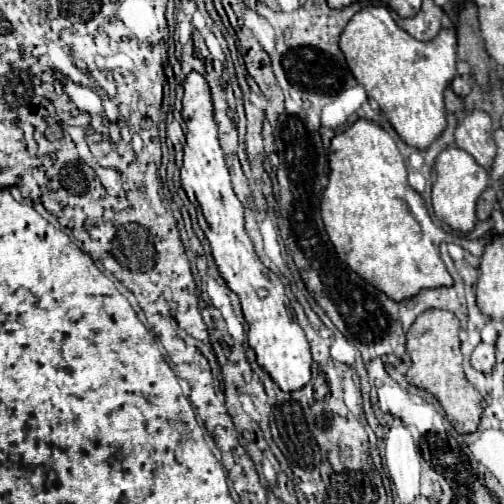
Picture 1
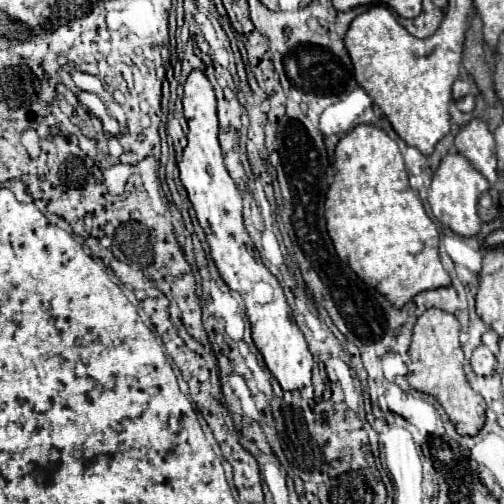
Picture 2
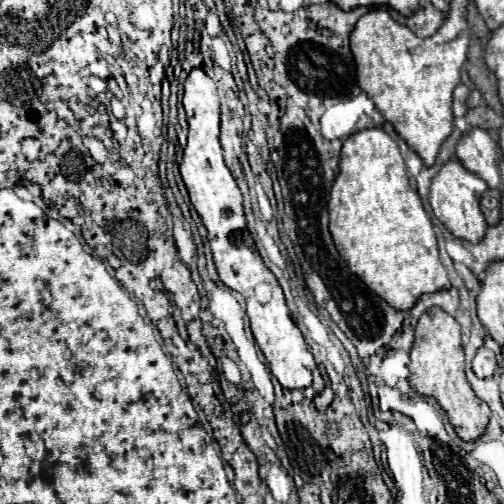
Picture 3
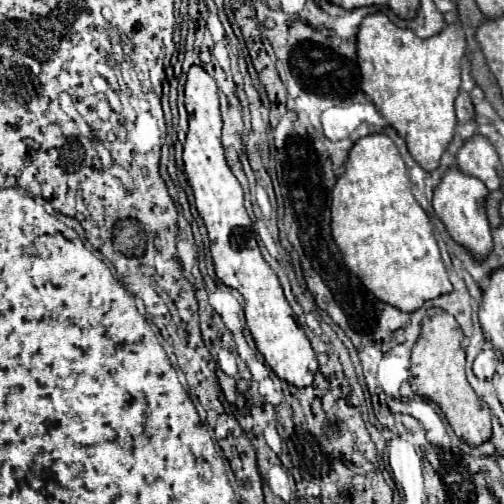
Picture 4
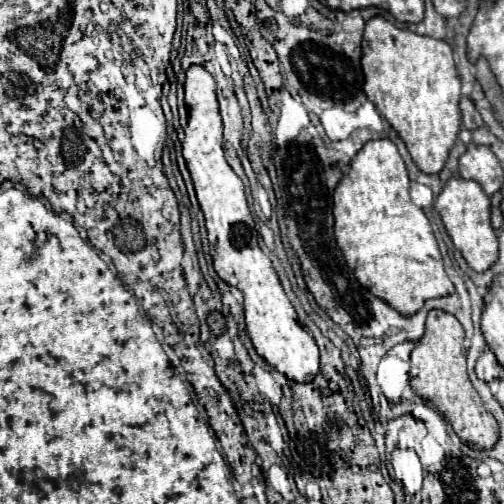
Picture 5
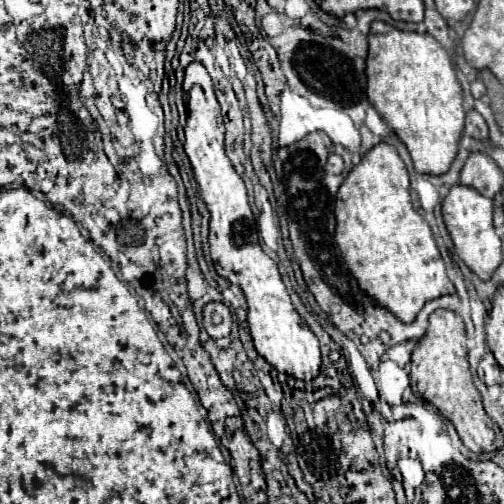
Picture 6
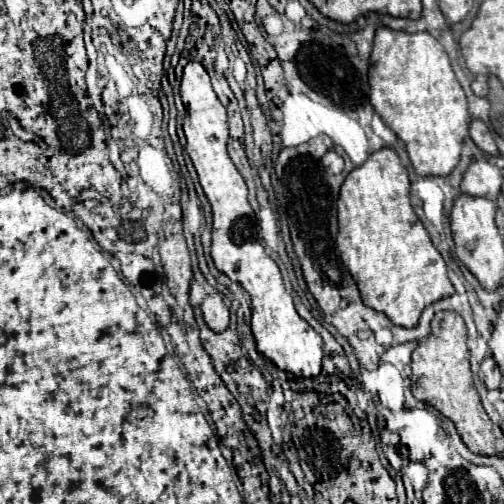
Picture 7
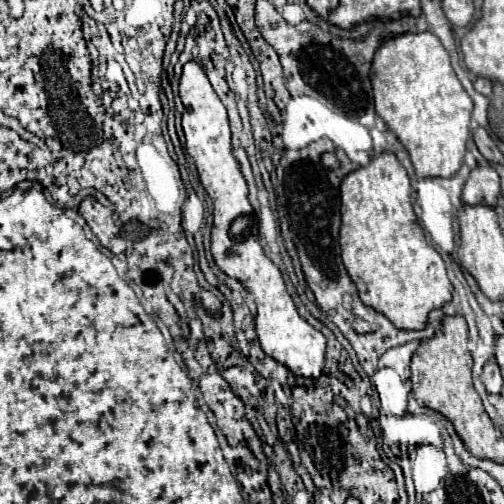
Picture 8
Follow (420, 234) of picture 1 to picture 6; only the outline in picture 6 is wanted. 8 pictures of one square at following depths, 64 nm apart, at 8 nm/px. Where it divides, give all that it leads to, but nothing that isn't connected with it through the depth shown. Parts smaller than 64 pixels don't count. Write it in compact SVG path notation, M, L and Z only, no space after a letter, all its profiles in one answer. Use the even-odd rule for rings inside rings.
M378 144L352 168L336 196L336 244L358 286L400 322L414 322L426 302L456 292L446 276L426 220L410 202L410 180L402 158L390 144Z

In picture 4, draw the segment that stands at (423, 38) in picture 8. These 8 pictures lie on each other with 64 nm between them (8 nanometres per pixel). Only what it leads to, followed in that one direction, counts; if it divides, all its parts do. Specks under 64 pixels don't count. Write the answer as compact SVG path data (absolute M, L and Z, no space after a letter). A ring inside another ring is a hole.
M376 12L368 14L362 20L358 32L358 64L362 72L362 90L382 112L388 124L394 126L396 132L406 140L408 152L426 172L438 168L444 150L454 138L454 128L458 122L454 112L454 100L460 92L460 60L464 56L464 48L466 48L464 30L458 20L432 38L418 38L412 30L398 28L388 20L386 14Z

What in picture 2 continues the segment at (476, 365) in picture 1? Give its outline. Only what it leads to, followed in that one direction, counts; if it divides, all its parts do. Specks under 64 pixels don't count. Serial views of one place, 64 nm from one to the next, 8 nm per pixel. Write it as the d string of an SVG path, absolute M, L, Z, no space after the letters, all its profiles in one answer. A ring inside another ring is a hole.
M484 344L474 350L470 364L478 376L490 376L496 370L496 358Z

